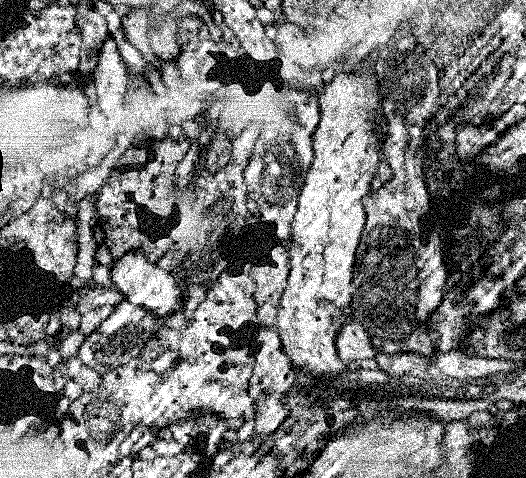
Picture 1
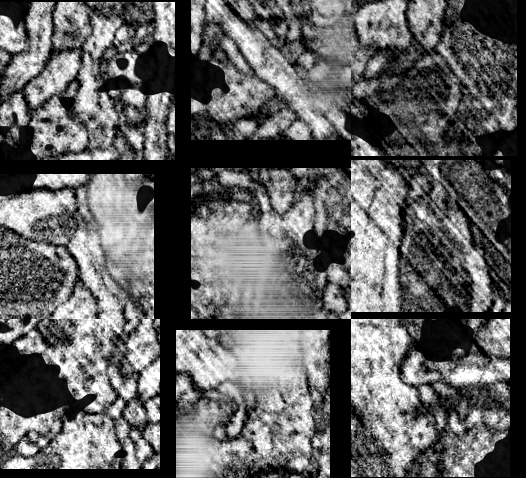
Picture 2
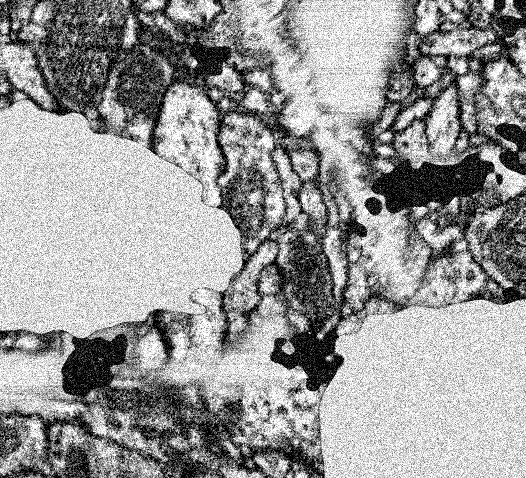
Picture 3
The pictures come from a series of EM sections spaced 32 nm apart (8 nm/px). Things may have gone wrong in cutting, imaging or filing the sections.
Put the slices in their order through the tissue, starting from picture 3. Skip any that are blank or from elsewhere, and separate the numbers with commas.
3, 1, 2

